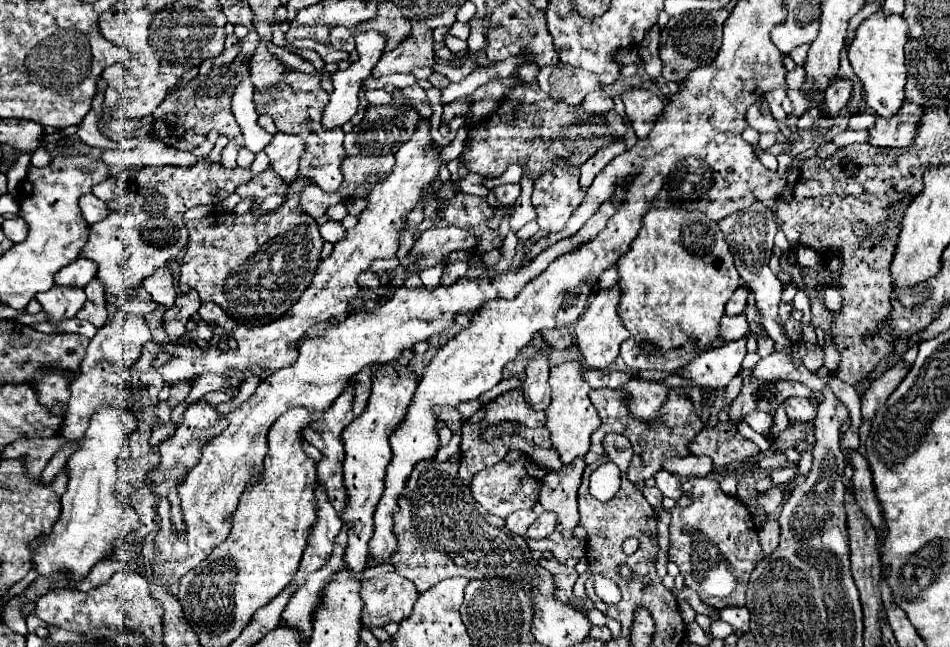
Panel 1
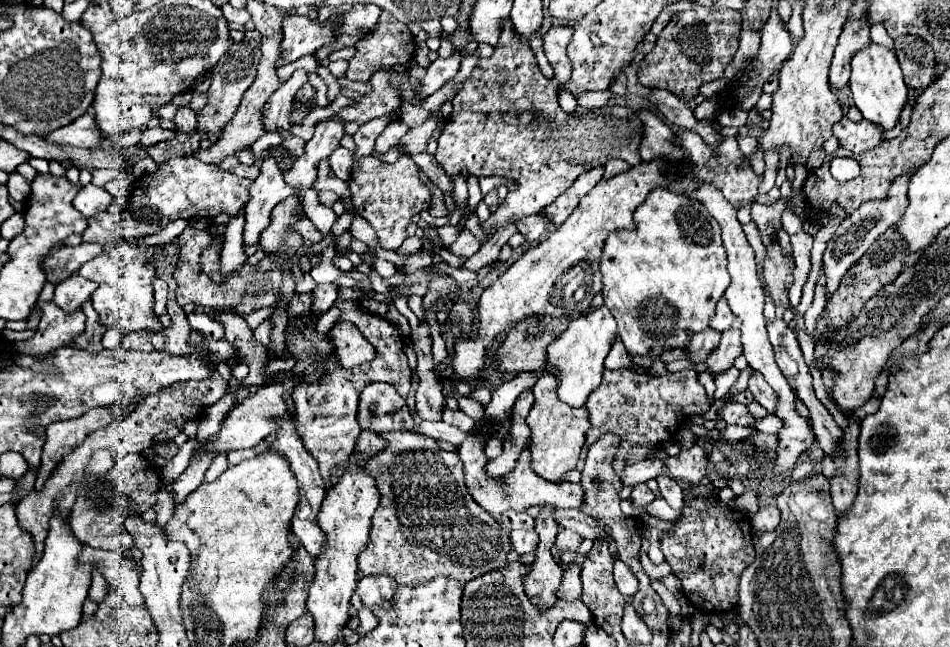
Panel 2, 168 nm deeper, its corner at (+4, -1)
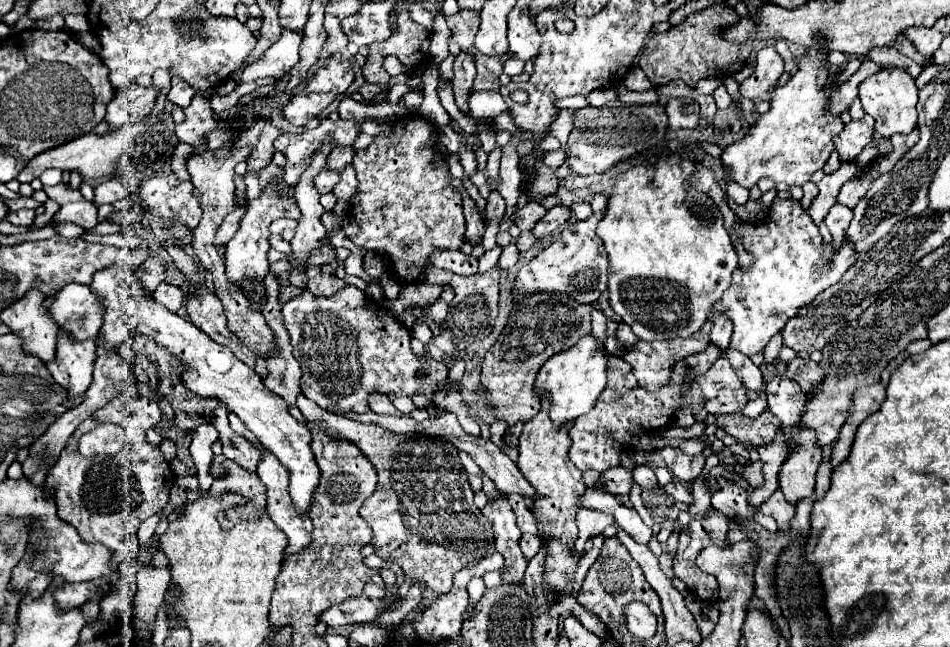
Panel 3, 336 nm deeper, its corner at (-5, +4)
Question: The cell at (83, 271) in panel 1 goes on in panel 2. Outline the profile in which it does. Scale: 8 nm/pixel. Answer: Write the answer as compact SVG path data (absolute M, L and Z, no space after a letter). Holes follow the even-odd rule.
M74 275L74 277L68 277L66 281L62 281L60 285L56 285L52 301L62 311L72 313L72 311L80 311L82 305L84 305L84 301L92 299L94 291L96 291L96 283L86 281L80 275Z

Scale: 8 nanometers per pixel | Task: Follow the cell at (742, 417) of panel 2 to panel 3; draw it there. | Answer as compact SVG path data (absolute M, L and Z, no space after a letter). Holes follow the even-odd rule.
M741 386L739 390L721 390L715 400L709 400L709 404L705 404L705 408L711 414L733 414L745 408L747 404L749 404L747 388Z

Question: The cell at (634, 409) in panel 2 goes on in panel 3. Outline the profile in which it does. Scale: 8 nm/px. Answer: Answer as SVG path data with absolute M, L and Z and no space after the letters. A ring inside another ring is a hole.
M609 356L607 360L607 386L601 392L595 408L585 416L579 416L569 436L573 440L569 448L569 458L579 470L595 470L605 472L617 464L621 464L621 454L629 448L631 438L639 432L645 432L643 426L667 426L675 412L687 408L693 414L699 412L707 400L713 400L719 390L741 388L741 380L731 368L727 358L719 358L705 374L695 376L691 382L685 382L689 374L689 366L681 360L673 366L673 376L669 384L661 386L655 392L641 388L633 376L633 368L621 356Z

